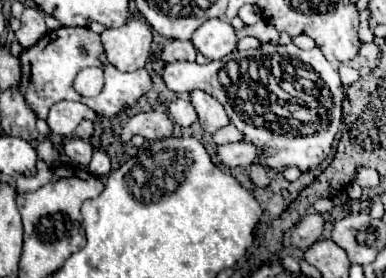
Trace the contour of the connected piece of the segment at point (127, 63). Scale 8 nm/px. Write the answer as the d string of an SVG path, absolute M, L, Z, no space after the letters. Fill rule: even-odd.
M126 22L120 28L104 30L100 38L106 50L106 58L114 68L120 72L144 68L152 44L152 32L146 22Z

